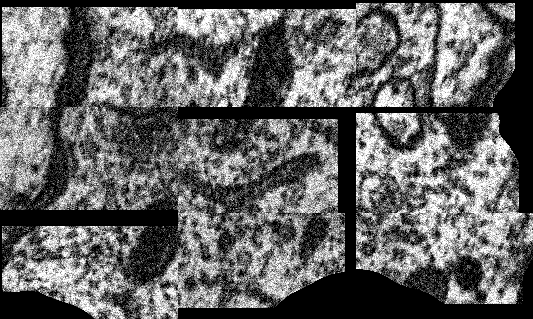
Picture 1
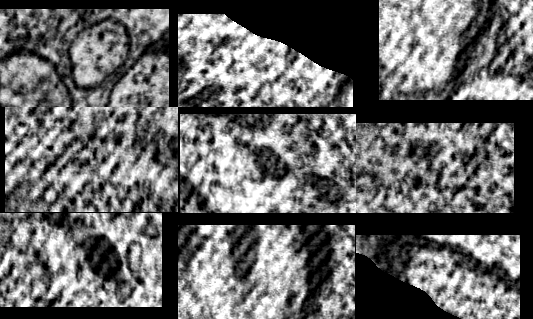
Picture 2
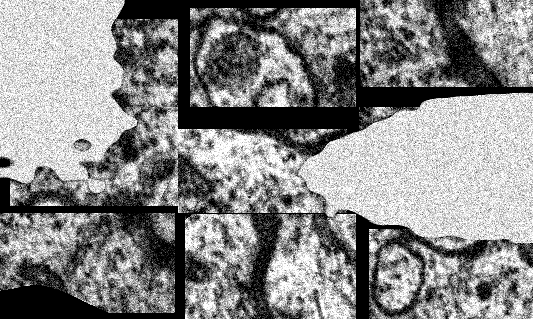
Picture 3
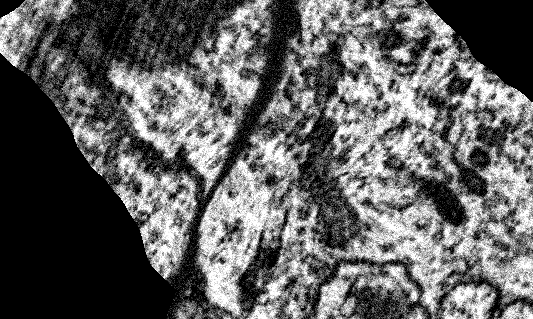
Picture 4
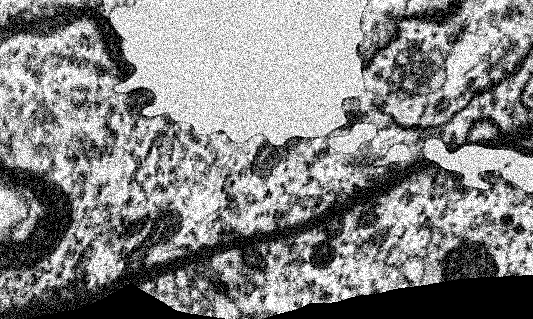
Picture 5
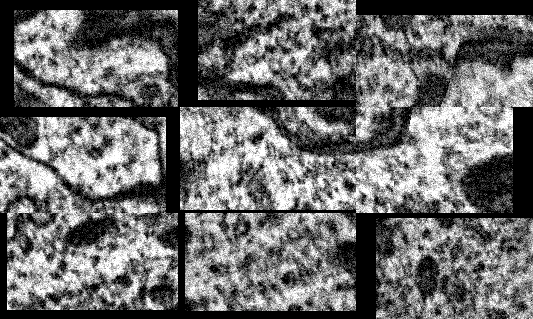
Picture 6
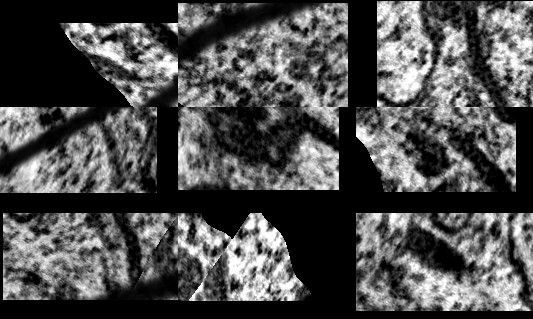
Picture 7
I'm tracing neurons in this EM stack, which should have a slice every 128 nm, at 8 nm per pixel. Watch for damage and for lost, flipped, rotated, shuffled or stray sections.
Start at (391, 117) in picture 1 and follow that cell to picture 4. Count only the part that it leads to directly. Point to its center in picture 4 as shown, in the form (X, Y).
(464, 308)

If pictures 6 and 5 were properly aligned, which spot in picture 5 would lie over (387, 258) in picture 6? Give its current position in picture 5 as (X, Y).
(165, 235)

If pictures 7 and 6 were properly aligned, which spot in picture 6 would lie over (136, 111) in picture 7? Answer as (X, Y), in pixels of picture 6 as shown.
(432, 21)

